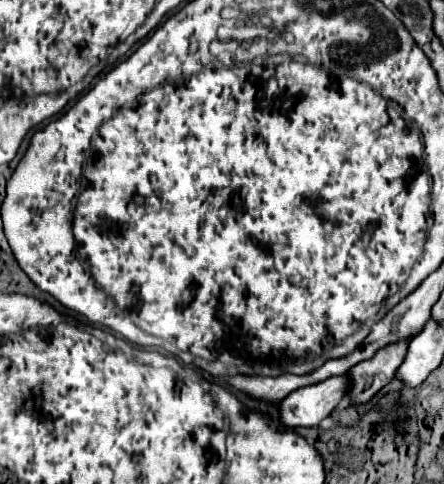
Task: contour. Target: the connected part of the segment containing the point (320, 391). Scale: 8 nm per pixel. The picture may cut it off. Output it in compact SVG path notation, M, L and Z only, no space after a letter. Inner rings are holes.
M333 376L309 388L295 390L279 404L279 422L283 428L311 428L331 414L345 396L349 380Z

